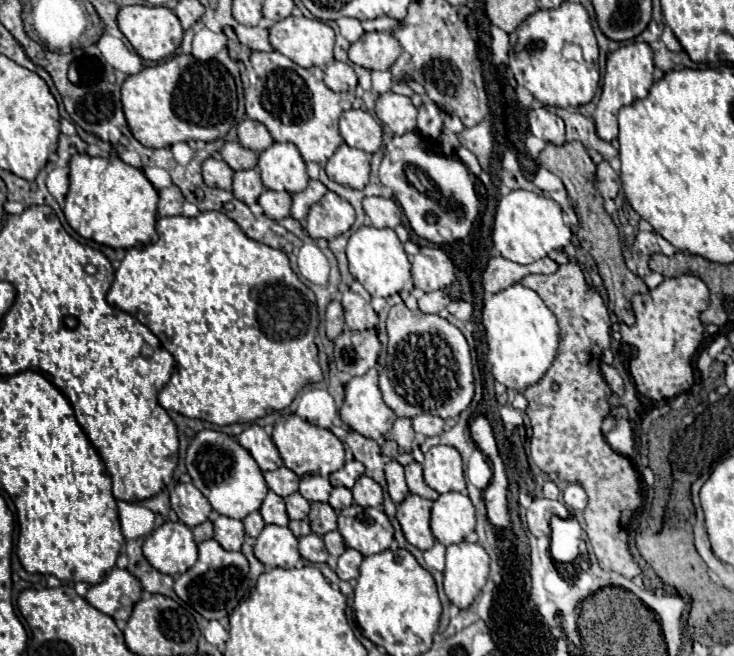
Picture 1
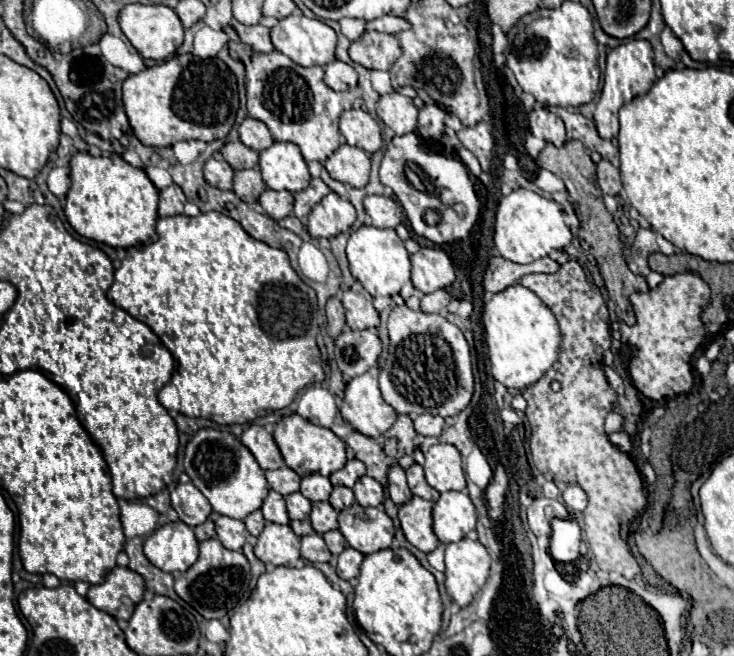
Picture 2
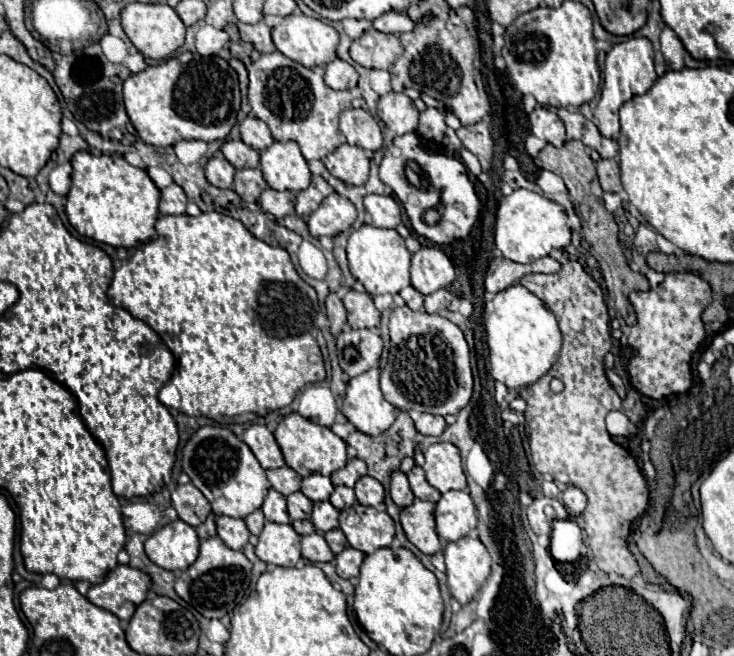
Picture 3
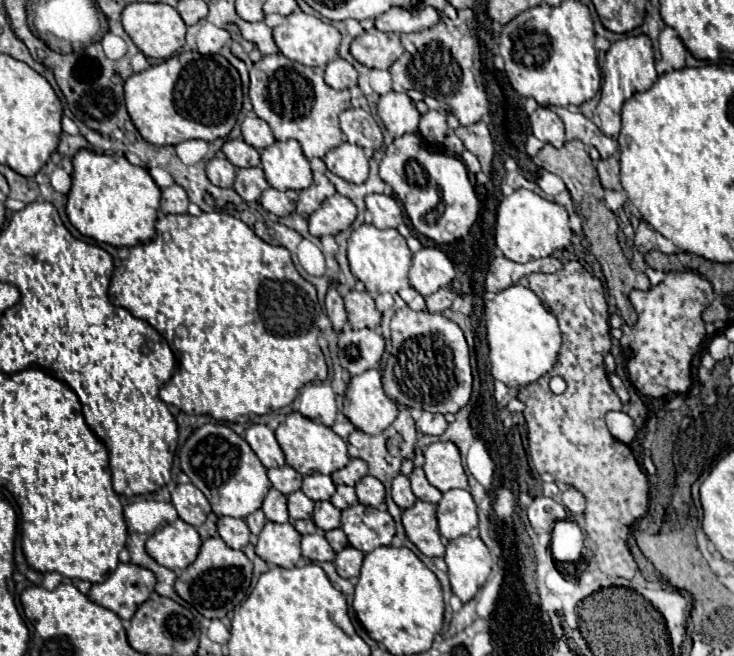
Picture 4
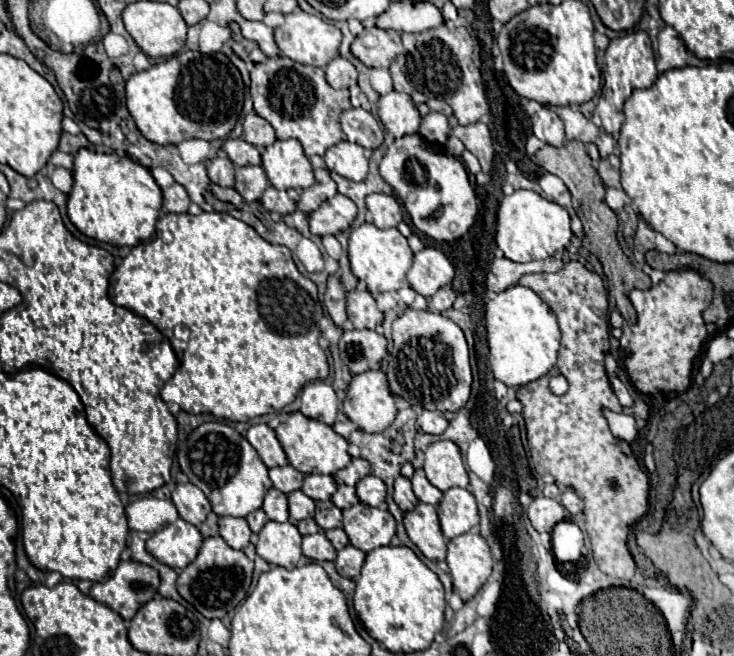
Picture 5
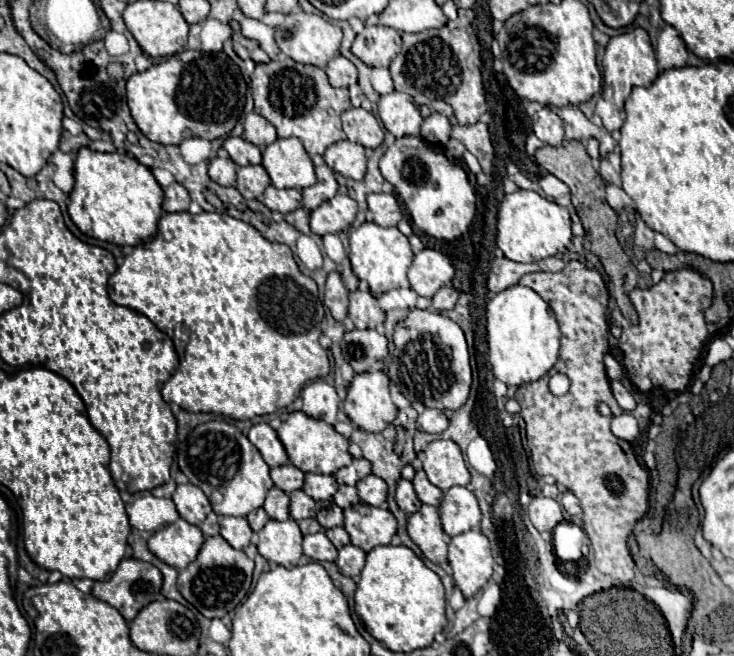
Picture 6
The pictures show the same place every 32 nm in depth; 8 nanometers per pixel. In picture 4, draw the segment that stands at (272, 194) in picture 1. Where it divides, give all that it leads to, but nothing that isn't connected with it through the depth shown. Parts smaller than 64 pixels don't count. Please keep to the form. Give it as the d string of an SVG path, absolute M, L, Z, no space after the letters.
M268 188L268 190L262 192L260 204L266 212L282 218L282 216L288 216L288 214L294 214L297 199L298 193L296 191L281 192L280 190L274 190L274 188Z

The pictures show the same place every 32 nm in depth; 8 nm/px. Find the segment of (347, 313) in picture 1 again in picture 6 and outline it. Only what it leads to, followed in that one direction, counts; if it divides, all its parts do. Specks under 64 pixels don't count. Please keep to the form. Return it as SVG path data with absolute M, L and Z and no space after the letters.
M354 290L350 292L348 318L352 318L356 328L378 328L384 322L384 312L378 308L378 302L370 292Z

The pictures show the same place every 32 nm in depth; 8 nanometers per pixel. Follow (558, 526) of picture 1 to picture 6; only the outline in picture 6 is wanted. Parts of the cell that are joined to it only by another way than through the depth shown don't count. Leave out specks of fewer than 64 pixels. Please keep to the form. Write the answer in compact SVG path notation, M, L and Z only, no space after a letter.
M560 522L556 524L552 532L552 544L554 544L554 554L560 560L580 560L582 558L582 544L586 540L586 534L582 528L574 522Z

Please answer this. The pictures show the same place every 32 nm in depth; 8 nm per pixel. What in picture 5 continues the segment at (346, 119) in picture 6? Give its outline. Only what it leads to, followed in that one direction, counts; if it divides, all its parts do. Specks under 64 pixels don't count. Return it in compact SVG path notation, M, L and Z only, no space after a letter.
M350 108L340 116L342 130L348 142L360 144L362 148L376 150L382 144L382 128L374 120L374 116L362 108Z

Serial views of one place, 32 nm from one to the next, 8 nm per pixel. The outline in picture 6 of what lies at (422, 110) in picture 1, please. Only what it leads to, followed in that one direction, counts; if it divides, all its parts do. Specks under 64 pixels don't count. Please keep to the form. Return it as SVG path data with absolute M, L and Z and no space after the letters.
M430 114L424 124L422 124L422 130L420 130L420 136L430 142L430 144L446 144L450 140L450 122L444 114Z

